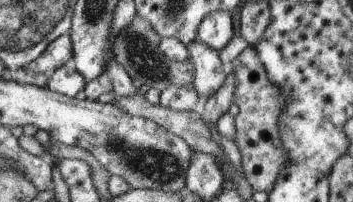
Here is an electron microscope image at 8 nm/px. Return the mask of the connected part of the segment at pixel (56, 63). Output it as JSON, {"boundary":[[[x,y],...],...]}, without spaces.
{"boundary":[[[67,32],[50,42],[46,49],[25,68],[29,72],[48,76],[68,60],[71,60],[71,43]]]}

